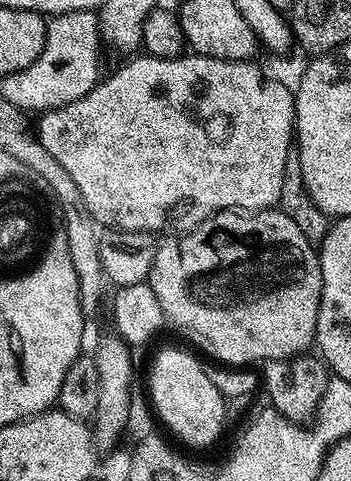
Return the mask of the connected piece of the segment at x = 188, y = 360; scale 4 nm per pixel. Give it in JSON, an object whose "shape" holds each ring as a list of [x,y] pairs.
{"shape":[[[161,350],[154,356],[153,367],[149,370],[149,394],[162,424],[179,441],[189,446],[213,446],[220,440],[221,429],[225,426],[227,399],[211,384],[200,362],[202,359],[185,350]]]}

